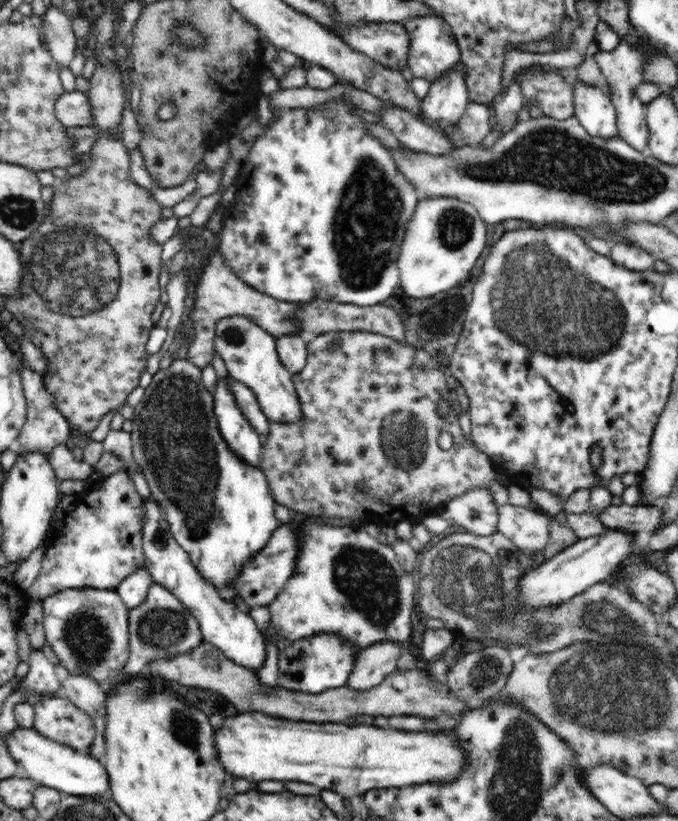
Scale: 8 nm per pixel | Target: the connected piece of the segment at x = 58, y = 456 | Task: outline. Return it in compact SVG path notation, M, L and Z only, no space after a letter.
M60 444L48 456L50 467L56 472L56 477L60 481L64 480L88 480L92 473L96 472L95 468L88 463L77 462L73 452L66 446Z

